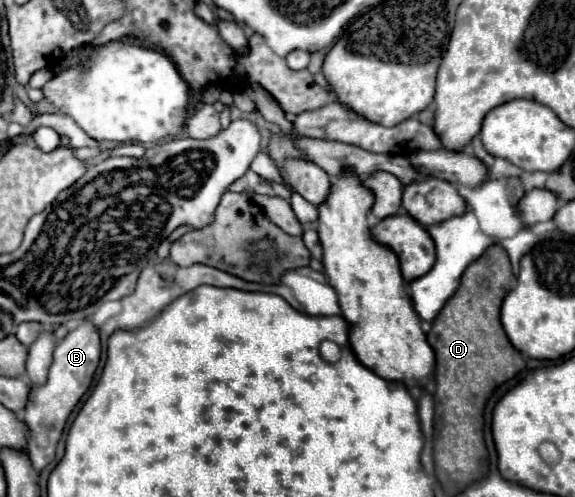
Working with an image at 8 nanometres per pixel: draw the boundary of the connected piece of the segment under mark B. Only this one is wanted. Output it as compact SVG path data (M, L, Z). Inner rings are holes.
M86 320L86 324L72 330L56 346L48 382L42 386L30 388L28 404L24 408L24 422L28 428L28 454L30 454L32 466L36 470L42 470L46 464L50 464L54 460L56 444L62 436L66 420L68 420L70 412L74 410L74 406L80 402L80 398L90 388L98 362L100 362L100 336L98 336L96 326Z

